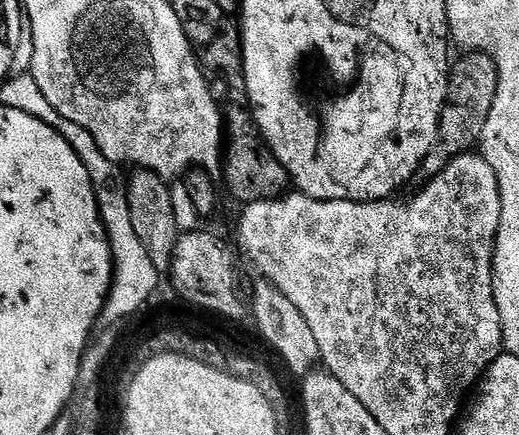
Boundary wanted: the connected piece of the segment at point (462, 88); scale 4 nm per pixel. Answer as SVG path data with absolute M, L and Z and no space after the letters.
M466 52L463 58L453 63L450 68L450 83L446 89L446 102L440 112L438 125L438 143L425 158L420 167L426 176L439 174L456 156L473 151L481 143L484 124L488 120L488 112L492 112L492 104L498 91L498 69L487 54Z

